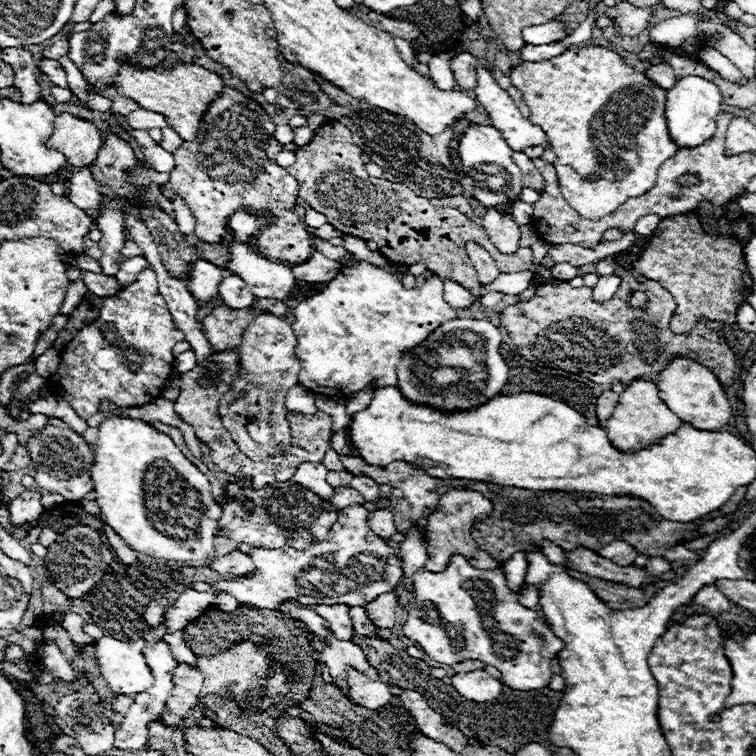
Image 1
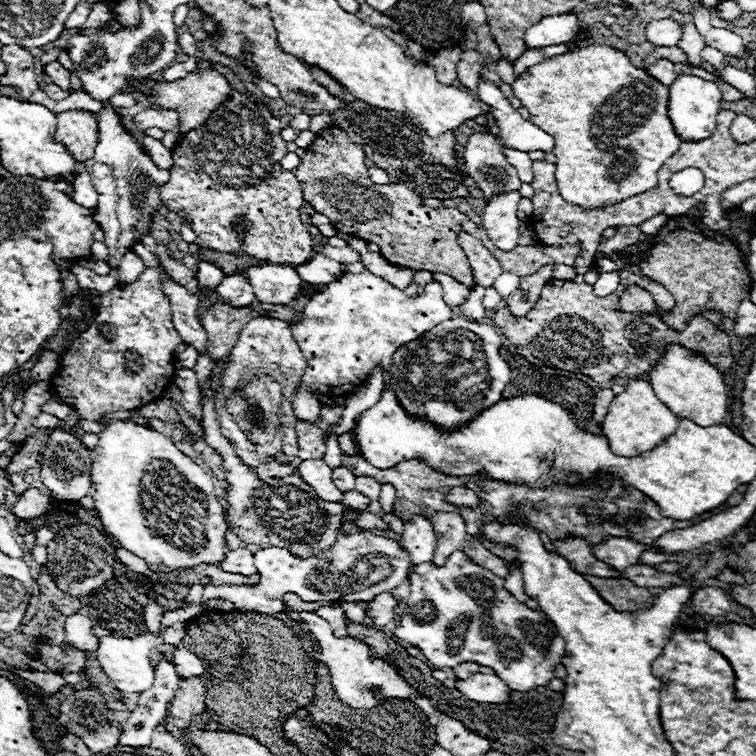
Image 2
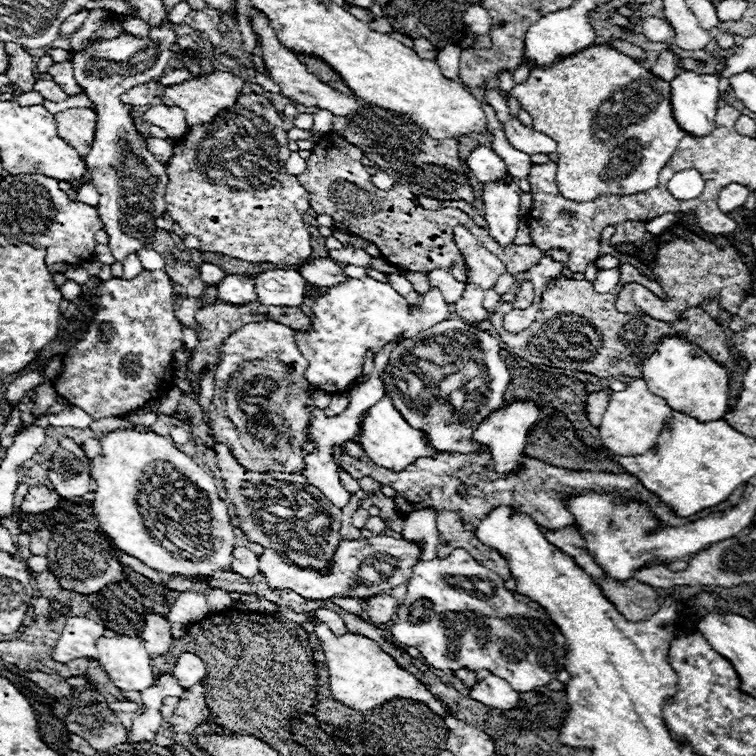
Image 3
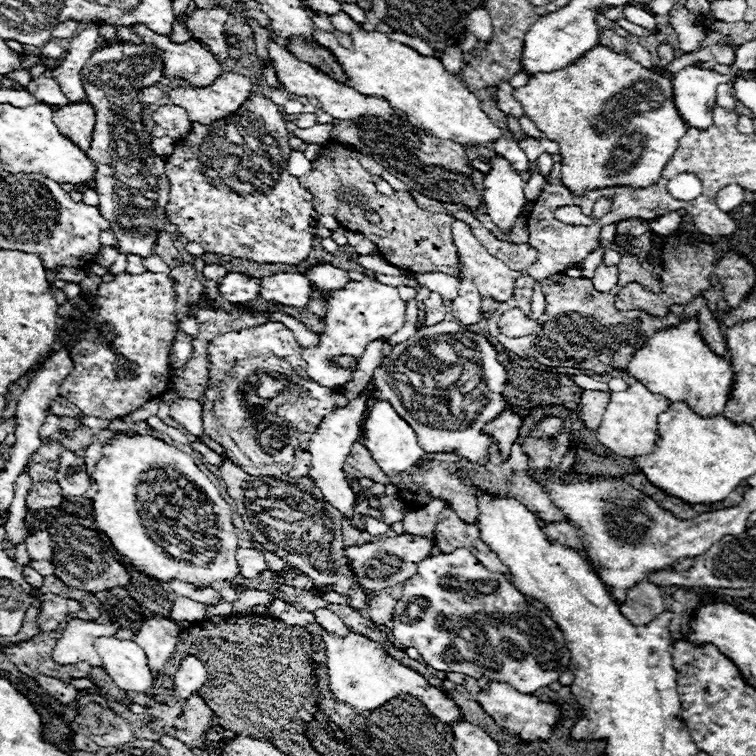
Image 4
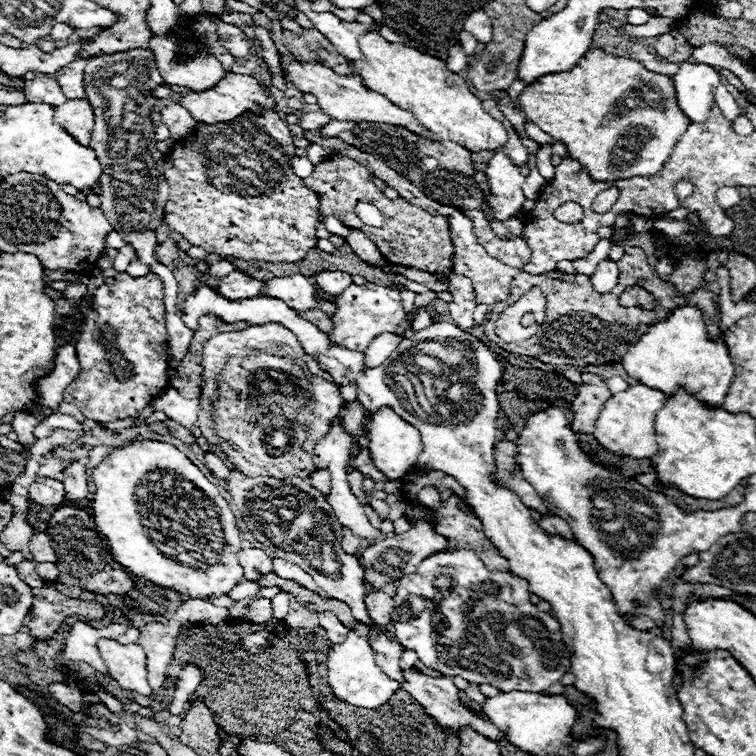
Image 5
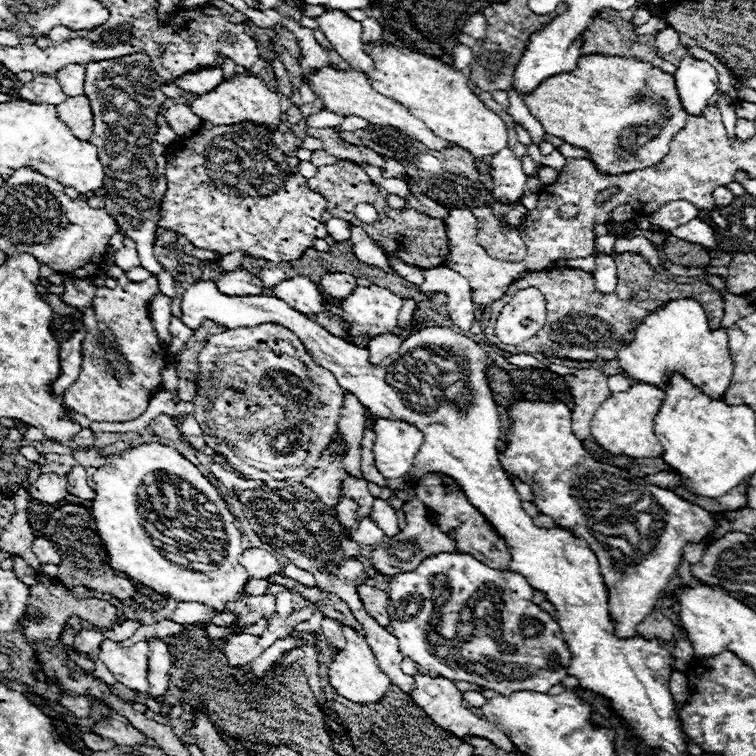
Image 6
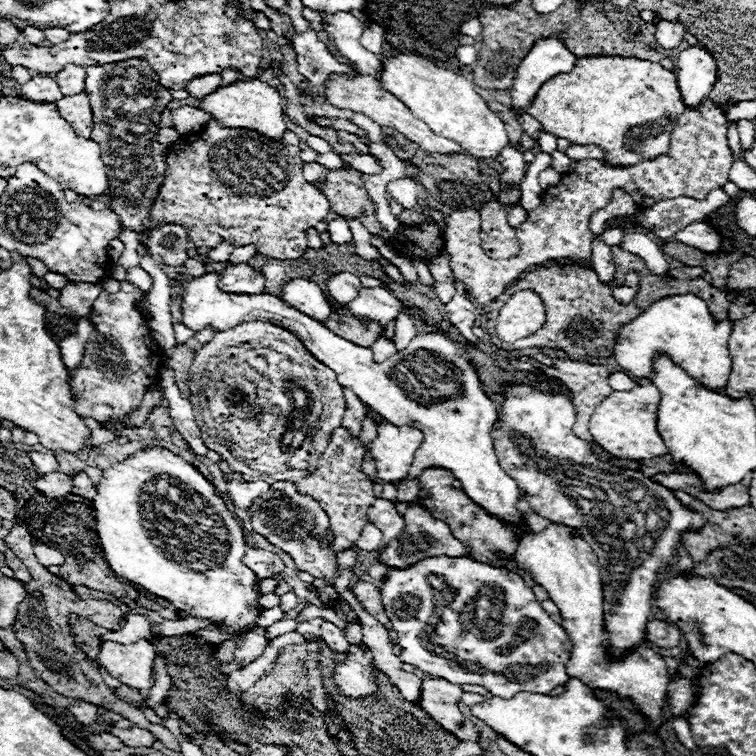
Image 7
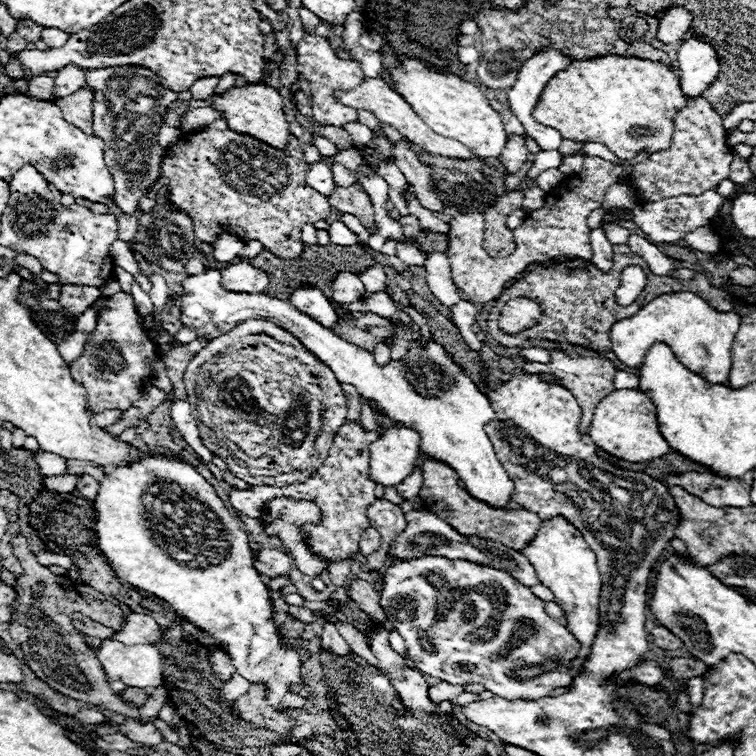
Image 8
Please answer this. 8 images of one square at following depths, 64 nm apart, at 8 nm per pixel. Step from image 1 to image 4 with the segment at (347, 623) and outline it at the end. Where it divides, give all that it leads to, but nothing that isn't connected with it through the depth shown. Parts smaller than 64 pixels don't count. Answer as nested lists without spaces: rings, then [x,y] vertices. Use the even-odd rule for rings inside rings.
[[[328,608],[316,610],[316,612],[314,612],[314,618],[316,618],[316,622],[318,622],[324,630],[328,630],[330,634],[336,634],[336,636],[348,634],[348,628],[344,626],[342,618],[336,616],[336,614],[334,614],[332,610],[328,610]]]

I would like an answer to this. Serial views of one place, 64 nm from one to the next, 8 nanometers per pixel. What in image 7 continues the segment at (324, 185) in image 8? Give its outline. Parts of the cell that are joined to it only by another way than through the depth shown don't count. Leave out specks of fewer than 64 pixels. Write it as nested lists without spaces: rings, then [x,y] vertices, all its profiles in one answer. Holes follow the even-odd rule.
[[[310,162],[310,164],[304,164],[304,166],[302,166],[302,174],[304,174],[306,182],[316,182],[316,180],[324,178],[326,168],[320,166],[320,164],[316,164],[316,162]]]

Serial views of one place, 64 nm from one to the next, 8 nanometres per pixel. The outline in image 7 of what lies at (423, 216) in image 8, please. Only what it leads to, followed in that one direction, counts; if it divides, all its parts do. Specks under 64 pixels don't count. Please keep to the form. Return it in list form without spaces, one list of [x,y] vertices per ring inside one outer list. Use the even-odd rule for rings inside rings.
[[[400,178],[400,180],[392,180],[386,186],[388,196],[396,198],[404,208],[414,210],[418,206],[418,192],[416,192],[416,182],[412,182],[410,178]]]

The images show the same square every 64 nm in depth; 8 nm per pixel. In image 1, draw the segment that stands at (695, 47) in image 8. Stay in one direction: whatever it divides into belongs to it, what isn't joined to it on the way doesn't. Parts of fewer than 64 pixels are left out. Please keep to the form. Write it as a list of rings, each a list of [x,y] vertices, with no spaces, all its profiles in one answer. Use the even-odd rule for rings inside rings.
[[[684,76],[676,86],[666,94],[666,122],[672,142],[678,148],[694,148],[706,142],[716,132],[716,114],[720,114],[720,90],[714,82],[700,76]]]

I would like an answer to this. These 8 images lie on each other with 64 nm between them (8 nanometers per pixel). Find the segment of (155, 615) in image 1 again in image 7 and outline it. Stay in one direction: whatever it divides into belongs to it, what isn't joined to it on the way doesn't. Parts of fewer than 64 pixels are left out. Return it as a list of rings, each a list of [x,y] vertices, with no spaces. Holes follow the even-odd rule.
[[[156,654],[156,660],[154,660],[154,676],[152,676],[152,680],[154,680],[154,684],[152,684],[150,694],[148,694],[146,702],[144,702],[144,706],[148,706],[148,708],[152,708],[156,704],[164,704],[164,698],[166,698],[170,686],[172,686],[170,674],[166,672],[166,660],[160,654]]]

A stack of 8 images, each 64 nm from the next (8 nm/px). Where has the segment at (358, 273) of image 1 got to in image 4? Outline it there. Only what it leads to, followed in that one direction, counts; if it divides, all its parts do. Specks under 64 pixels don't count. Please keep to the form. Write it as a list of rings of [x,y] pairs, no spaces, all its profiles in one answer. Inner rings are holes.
[[[364,278],[360,282],[350,280],[344,288],[332,290],[330,296],[324,298],[324,304],[328,312],[322,316],[324,332],[320,334],[320,346],[302,348],[302,358],[308,362],[308,376],[314,382],[318,382],[320,386],[338,390],[352,378],[352,372],[356,370],[356,366],[336,368],[332,364],[332,358],[346,354],[358,360],[370,342],[388,340],[394,332],[398,332],[404,326],[406,304],[398,296],[398,290],[394,286],[380,284],[374,278]],[[431,292],[425,301],[425,327],[434,326],[436,322],[442,322],[446,318],[446,306],[438,292]]]

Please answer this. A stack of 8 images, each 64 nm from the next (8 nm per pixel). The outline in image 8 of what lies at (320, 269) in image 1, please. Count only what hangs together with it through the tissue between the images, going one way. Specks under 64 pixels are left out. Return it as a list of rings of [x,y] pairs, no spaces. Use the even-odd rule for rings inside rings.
[[[340,272],[332,280],[332,300],[340,304],[350,304],[356,298],[362,298],[362,294],[364,294],[364,284],[352,272]]]

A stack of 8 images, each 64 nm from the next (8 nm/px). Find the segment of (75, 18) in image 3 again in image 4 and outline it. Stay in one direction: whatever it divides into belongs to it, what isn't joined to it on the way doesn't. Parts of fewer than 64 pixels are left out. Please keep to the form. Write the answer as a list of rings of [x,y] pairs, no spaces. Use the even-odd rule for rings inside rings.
[[[66,20],[66,22],[62,22],[62,24],[58,24],[56,26],[56,30],[54,30],[54,38],[72,38],[72,34],[76,34],[76,30],[78,30],[78,22],[76,20]]]

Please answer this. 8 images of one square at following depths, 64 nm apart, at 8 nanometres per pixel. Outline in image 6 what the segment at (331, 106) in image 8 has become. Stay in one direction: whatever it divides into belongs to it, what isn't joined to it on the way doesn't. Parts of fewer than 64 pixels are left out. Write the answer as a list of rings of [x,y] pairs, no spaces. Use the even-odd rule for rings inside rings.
[[[274,14],[274,20],[276,20],[276,24],[280,24],[280,26],[284,26],[284,28],[288,28],[290,32],[294,32],[294,36],[298,38],[300,48],[302,48],[300,72],[316,70],[316,66],[330,66],[326,50],[324,50],[324,48],[314,40],[314,36],[312,36],[312,30],[310,30],[310,28],[302,28],[296,20],[286,18],[286,16],[280,16],[280,14]]]

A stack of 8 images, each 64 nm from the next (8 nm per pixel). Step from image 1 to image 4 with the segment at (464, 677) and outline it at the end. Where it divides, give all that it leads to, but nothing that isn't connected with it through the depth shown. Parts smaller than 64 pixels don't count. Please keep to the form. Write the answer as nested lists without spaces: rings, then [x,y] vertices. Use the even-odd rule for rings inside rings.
[[[490,680],[488,688],[480,690],[476,694],[476,702],[480,702],[480,706],[484,706],[484,710],[488,710],[488,714],[492,714],[492,718],[496,718],[496,722],[500,722],[504,728],[512,730],[526,742],[548,738],[552,732],[552,726],[556,724],[556,718],[558,718],[558,708],[554,704],[540,702],[528,694],[520,694],[510,684],[498,682],[498,680]]]

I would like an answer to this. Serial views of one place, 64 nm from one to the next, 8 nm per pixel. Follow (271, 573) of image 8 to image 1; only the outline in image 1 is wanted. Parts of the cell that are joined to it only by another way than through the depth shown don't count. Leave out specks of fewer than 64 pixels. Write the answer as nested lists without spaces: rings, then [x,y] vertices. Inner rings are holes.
[[[230,552],[226,556],[210,560],[206,566],[222,576],[240,576],[240,574],[250,574],[254,570],[252,560],[244,552]]]

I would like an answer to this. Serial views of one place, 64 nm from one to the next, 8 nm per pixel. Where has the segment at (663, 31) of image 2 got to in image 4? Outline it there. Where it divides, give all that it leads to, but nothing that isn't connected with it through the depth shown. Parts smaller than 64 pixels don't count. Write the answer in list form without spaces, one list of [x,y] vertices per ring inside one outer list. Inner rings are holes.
[[[626,6],[626,8],[624,8],[624,18],[630,20],[632,24],[638,24],[638,26],[646,28],[646,30],[652,30],[652,34],[660,34],[660,26],[658,26],[654,14],[650,14],[650,12],[642,10],[642,8]]]

